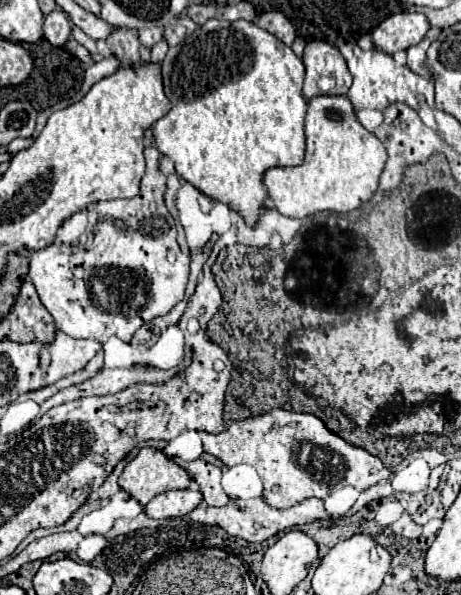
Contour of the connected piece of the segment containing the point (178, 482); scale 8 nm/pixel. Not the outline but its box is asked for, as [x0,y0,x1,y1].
[118,447,190,505]

